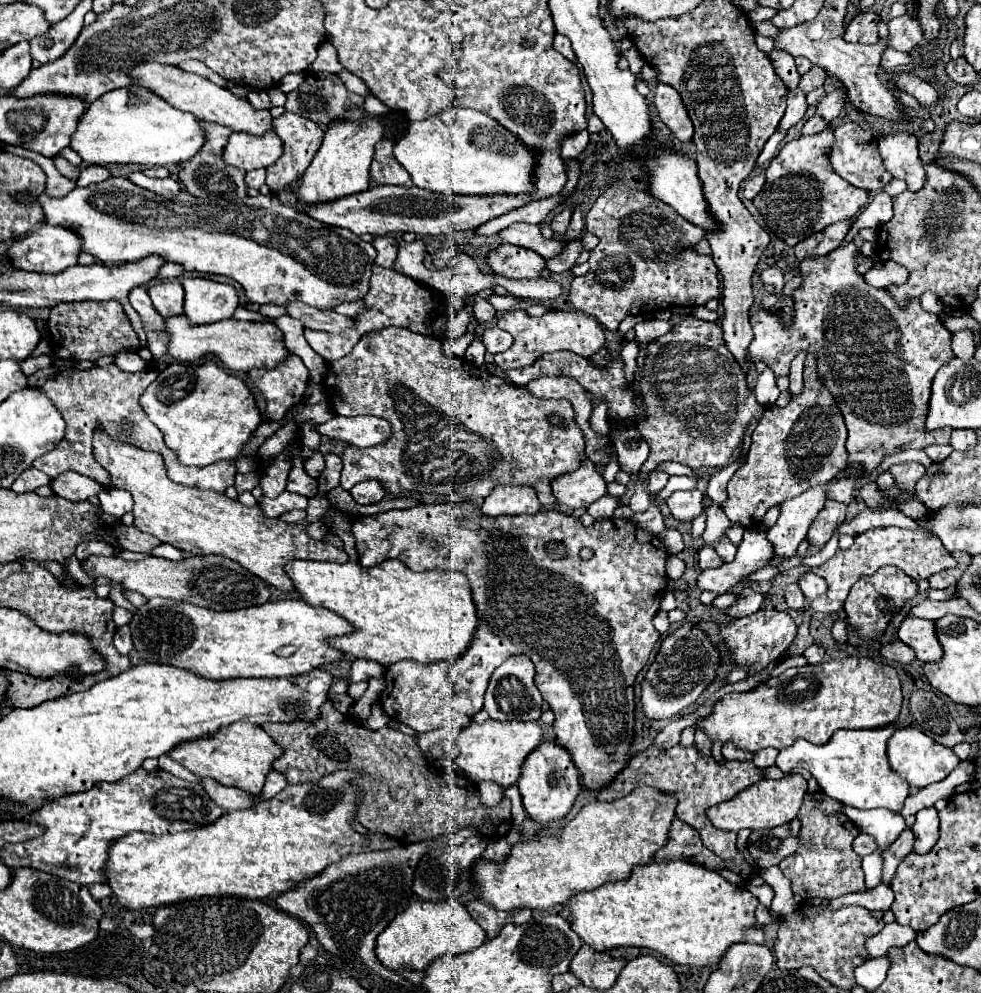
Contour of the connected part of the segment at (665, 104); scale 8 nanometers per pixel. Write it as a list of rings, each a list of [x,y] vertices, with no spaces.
[[[666,84],[656,86],[656,96],[654,96],[654,106],[660,116],[660,120],[682,140],[690,142],[692,140],[692,122],[688,118],[688,112],[682,104],[680,94]]]

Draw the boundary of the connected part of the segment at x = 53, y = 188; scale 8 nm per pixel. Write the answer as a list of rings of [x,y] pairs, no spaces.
[[[4,146],[4,148],[6,148],[8,152],[14,152],[14,154],[18,154],[18,156],[30,158],[30,160],[34,160],[36,164],[40,164],[40,168],[42,168],[42,170],[46,172],[46,176],[48,176],[48,182],[46,182],[46,194],[60,198],[60,196],[64,196],[64,194],[68,194],[70,190],[76,188],[76,180],[70,180],[70,178],[62,176],[62,174],[56,170],[52,158],[46,158],[46,156],[28,152],[28,150],[24,150],[24,148],[14,148],[14,146]]]

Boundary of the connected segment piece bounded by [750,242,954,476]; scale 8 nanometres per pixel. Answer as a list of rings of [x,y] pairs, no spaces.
[[[848,242],[840,248],[836,248],[834,252],[826,254],[826,256],[820,256],[820,258],[808,258],[808,260],[802,260],[798,264],[798,274],[802,276],[802,284],[792,292],[792,298],[794,298],[794,322],[790,328],[786,328],[784,324],[780,324],[780,320],[777,316],[771,314],[768,311],[760,310],[754,316],[750,316],[750,322],[752,322],[752,330],[754,330],[754,340],[750,344],[750,358],[752,362],[766,362],[766,366],[770,366],[774,370],[776,376],[784,376],[788,374],[790,370],[790,362],[792,358],[806,350],[806,352],[812,352],[812,354],[818,354],[818,374],[820,374],[820,382],[826,384],[826,388],[834,394],[834,398],[838,400],[840,404],[840,410],[844,414],[844,420],[846,420],[846,426],[848,426],[848,442],[846,442],[846,450],[848,450],[848,464],[862,464],[862,476],[868,476],[872,470],[876,470],[880,466],[880,462],[890,456],[890,454],[896,454],[900,450],[906,450],[906,448],[926,448],[930,444],[950,444],[950,432],[952,428],[938,428],[938,430],[926,430],[926,414],[928,414],[928,402],[930,402],[930,386],[932,386],[932,380],[938,372],[938,368],[942,364],[946,364],[950,358],[954,358],[954,352],[952,352],[952,334],[946,330],[946,326],[940,322],[940,318],[936,314],[930,314],[930,312],[924,312],[920,302],[918,300],[910,300],[910,304],[906,308],[900,308],[898,302],[886,292],[886,290],[880,290],[880,288],[872,288],[872,286],[866,286],[866,280],[862,274],[856,272],[856,258],[860,256],[860,248],[854,244],[854,242]]]

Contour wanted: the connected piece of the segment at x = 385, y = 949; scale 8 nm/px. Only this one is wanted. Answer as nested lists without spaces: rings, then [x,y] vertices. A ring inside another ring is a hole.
[[[414,902],[402,914],[398,914],[390,926],[376,940],[376,956],[388,970],[410,968],[424,970],[434,958],[444,954],[464,954],[486,942],[480,926],[470,918],[468,910],[456,902]]]

